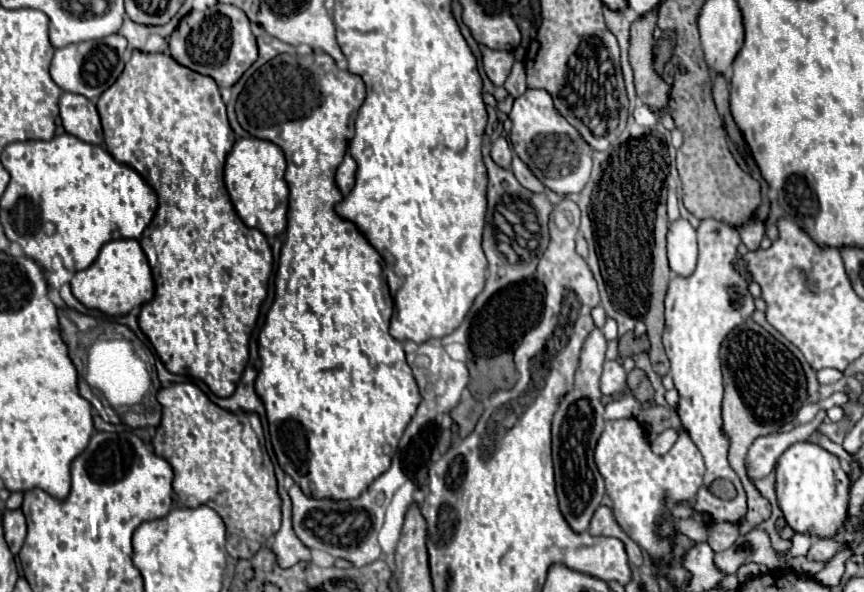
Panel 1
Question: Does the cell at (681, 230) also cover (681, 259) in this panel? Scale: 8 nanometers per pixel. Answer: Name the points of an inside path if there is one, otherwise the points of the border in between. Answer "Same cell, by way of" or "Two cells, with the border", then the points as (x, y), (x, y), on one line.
Same cell, by way of (679, 246)

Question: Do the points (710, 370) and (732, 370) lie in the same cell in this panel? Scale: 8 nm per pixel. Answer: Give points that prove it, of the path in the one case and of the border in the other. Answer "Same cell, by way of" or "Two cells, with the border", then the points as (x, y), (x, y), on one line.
Two cells, with the border (729, 450), (730, 440), (729, 437), (726, 437), (724, 426), (722, 425), (724, 382), (720, 349), (727, 334), (751, 317)

